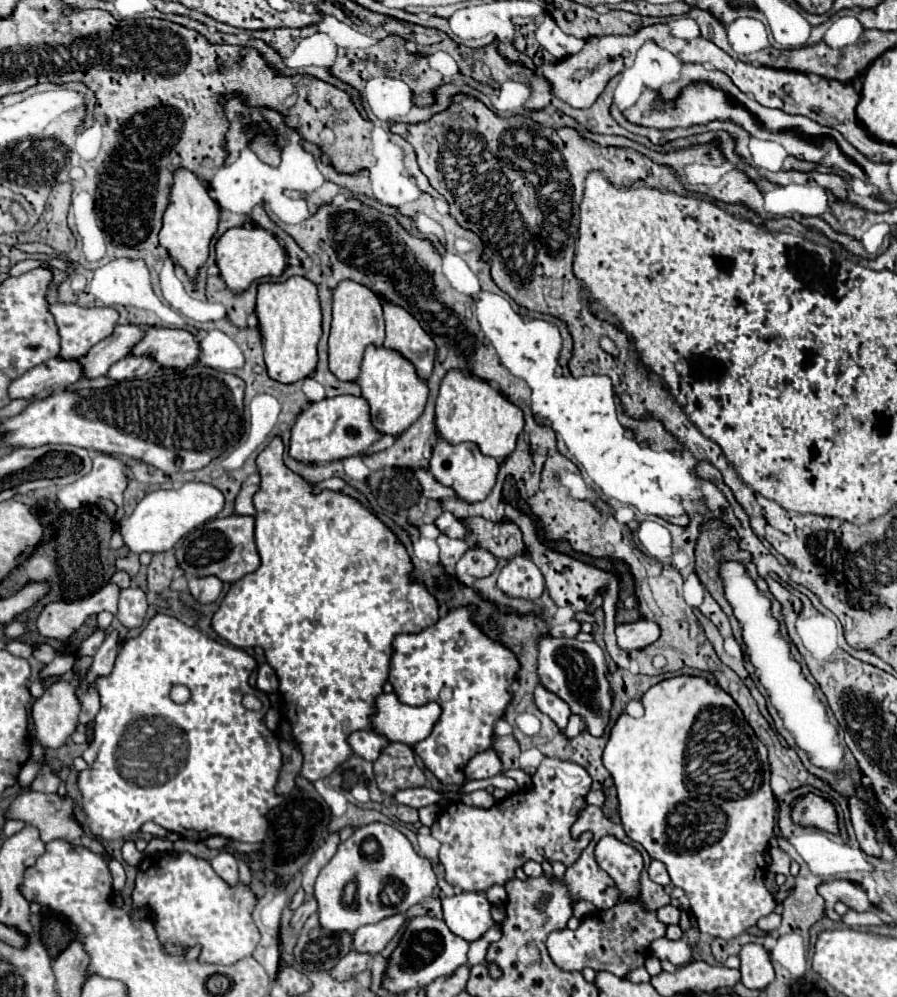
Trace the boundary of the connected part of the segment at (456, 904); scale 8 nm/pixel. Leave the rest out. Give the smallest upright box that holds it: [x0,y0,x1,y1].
[442,892,492,942]

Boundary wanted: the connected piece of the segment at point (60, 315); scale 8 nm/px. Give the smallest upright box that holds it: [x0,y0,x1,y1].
[50,304,118,358]

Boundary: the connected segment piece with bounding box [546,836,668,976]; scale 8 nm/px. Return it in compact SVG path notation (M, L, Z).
M606 836L598 840L594 854L600 868L606 870L618 886L620 892L618 906L612 906L610 910L600 910L584 918L576 930L564 928L560 932L552 932L546 940L546 946L554 964L560 966L562 970L582 970L588 966L596 972L608 970L616 976L626 976L628 972L644 966L646 956L650 954L648 952L650 944L656 938L666 936L668 926L664 922L658 922L656 912L646 910L638 898L640 874L644 870L644 862L636 848L616 840L614 836Z

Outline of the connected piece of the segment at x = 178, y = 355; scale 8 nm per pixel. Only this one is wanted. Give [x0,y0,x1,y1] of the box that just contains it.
[132,326,200,368]

